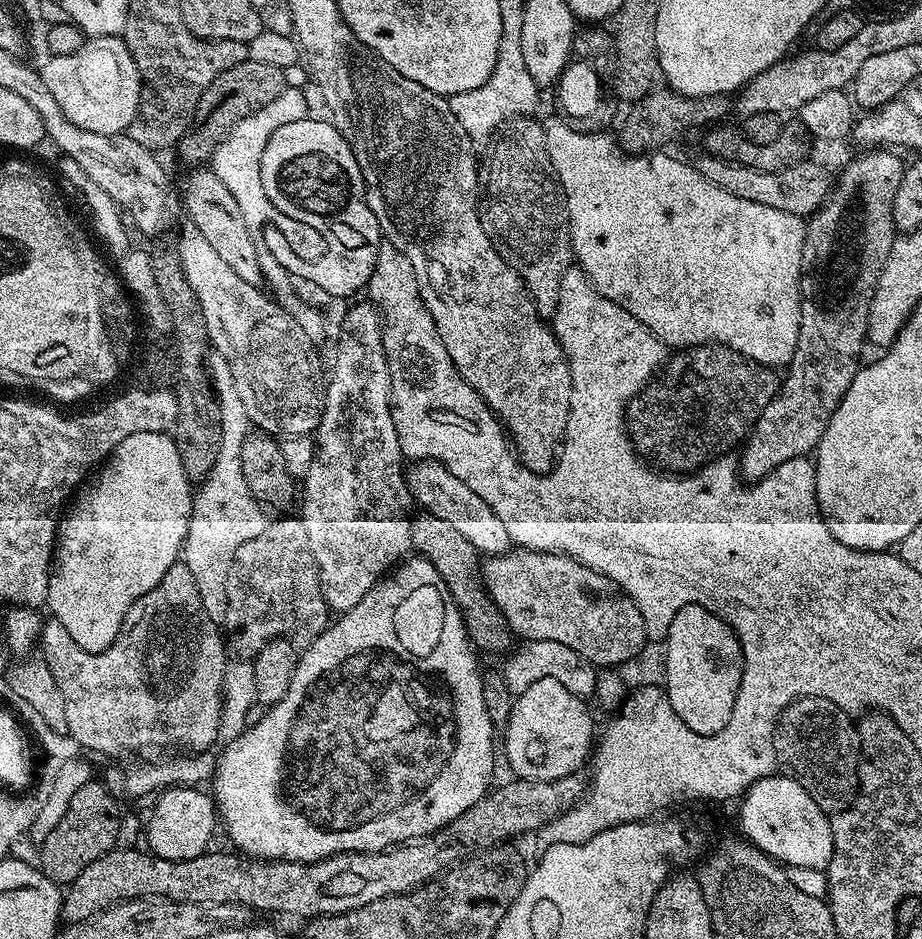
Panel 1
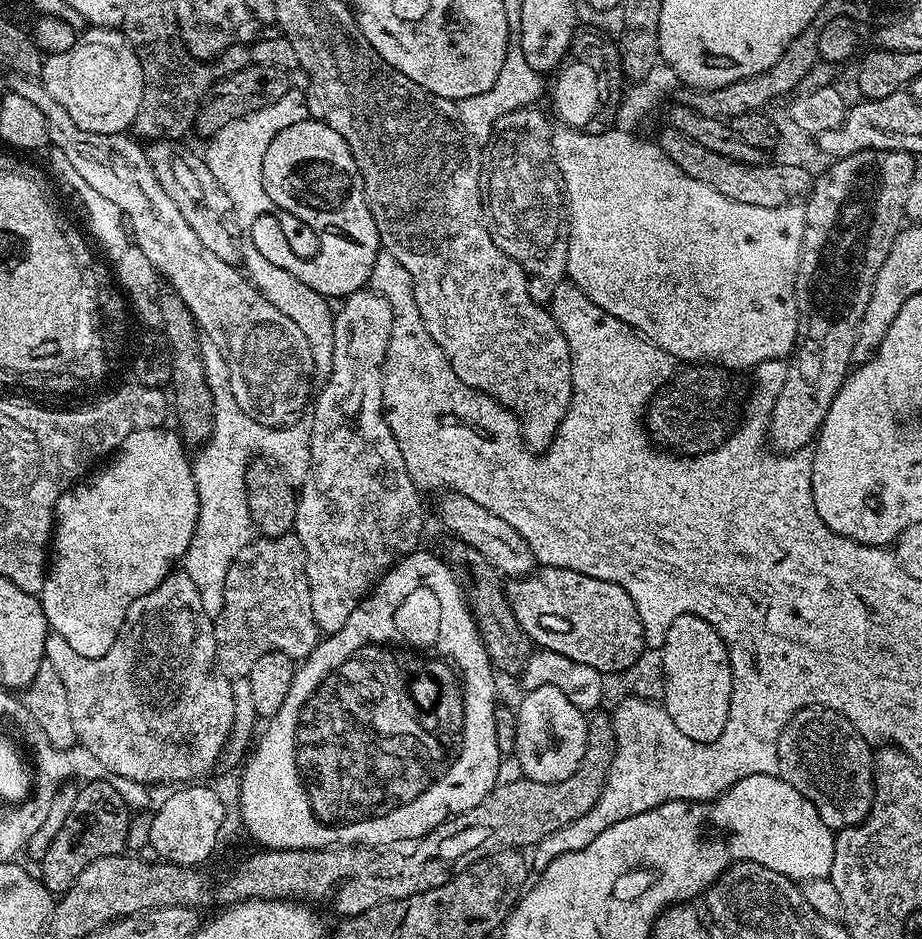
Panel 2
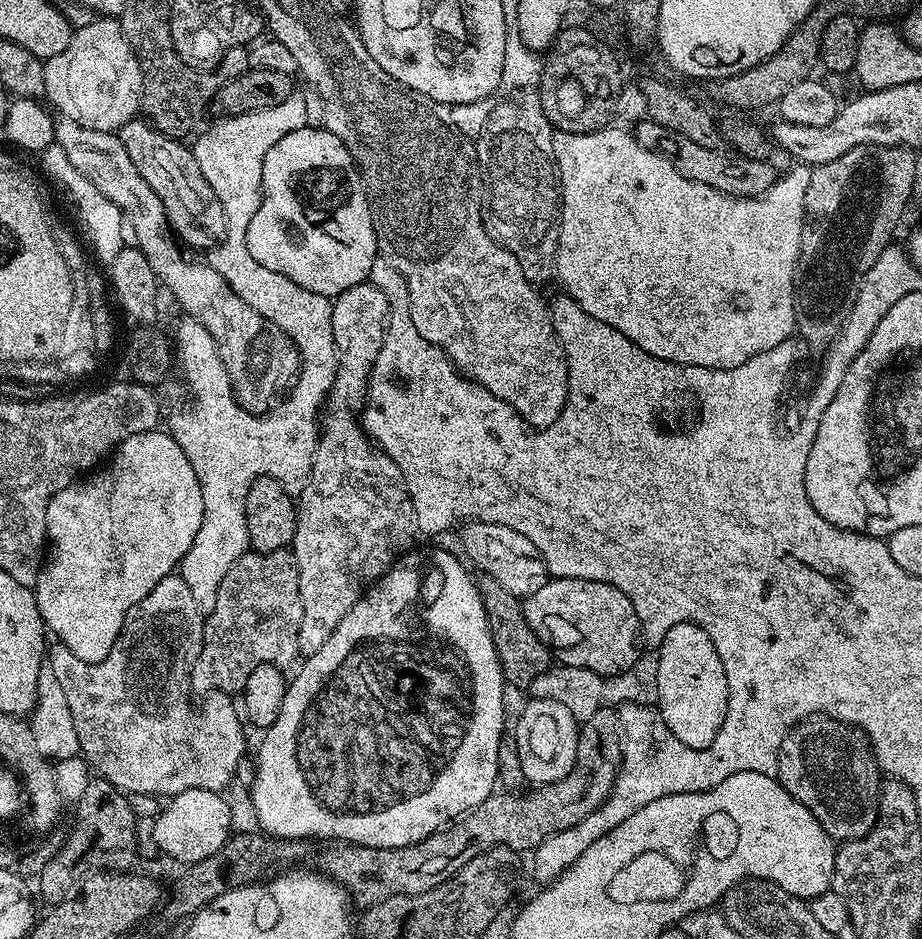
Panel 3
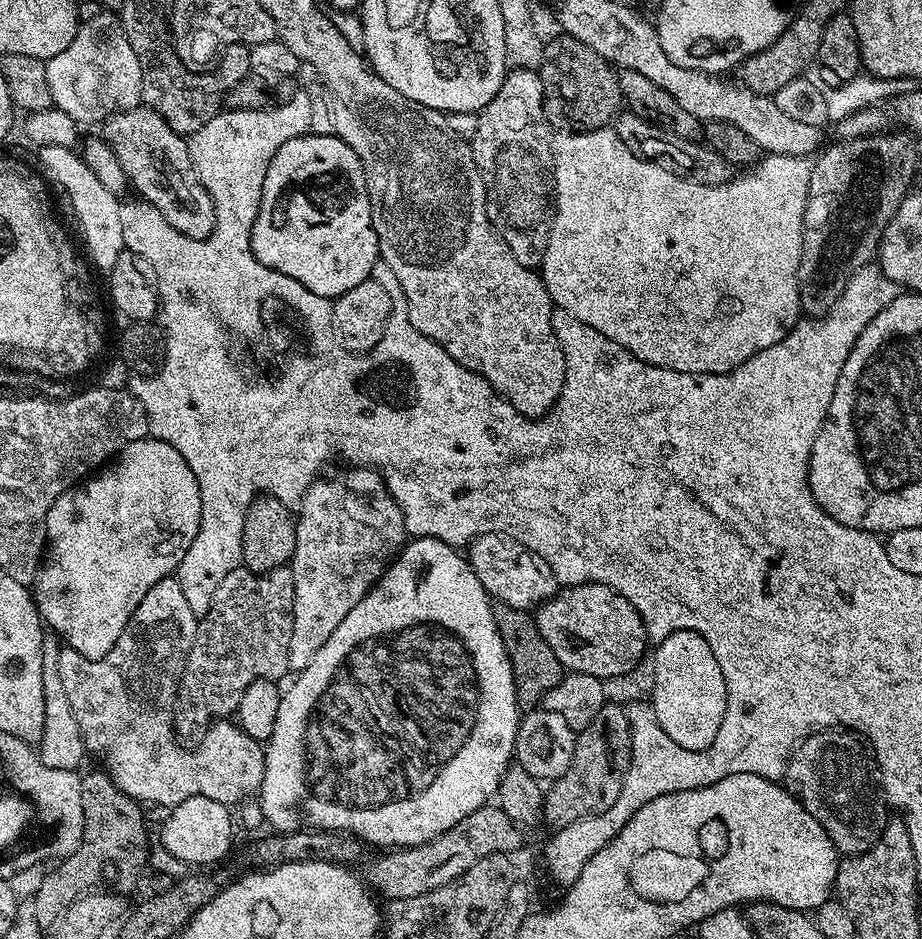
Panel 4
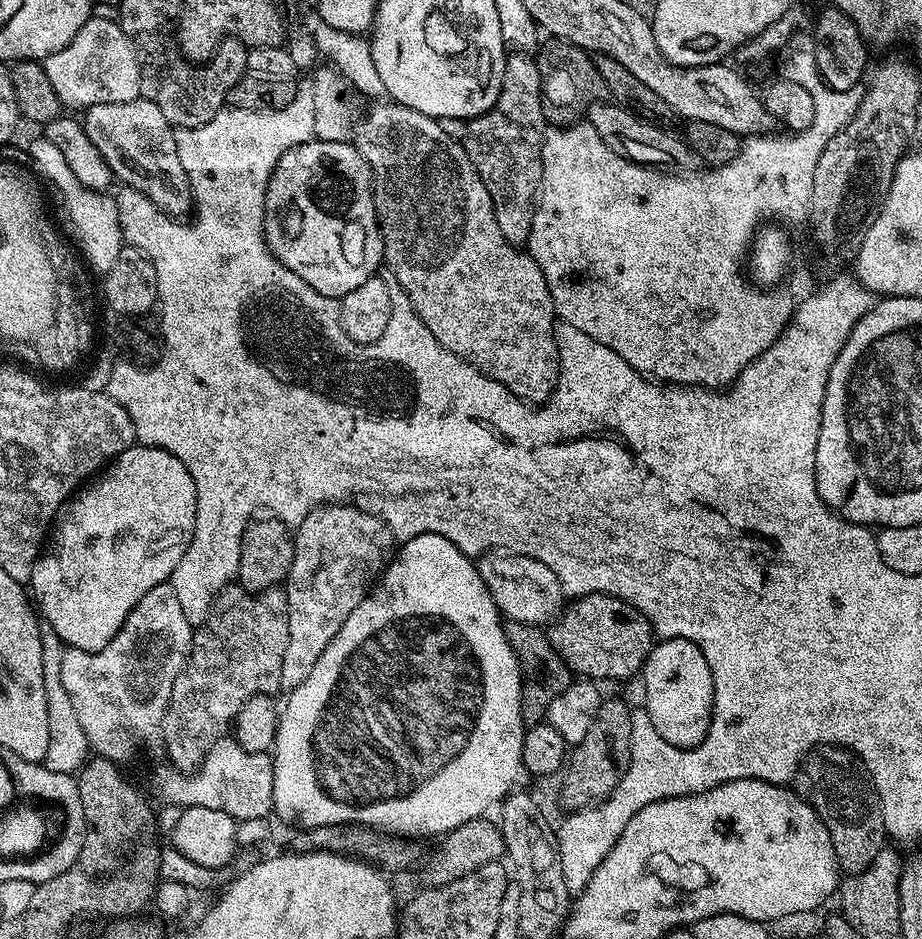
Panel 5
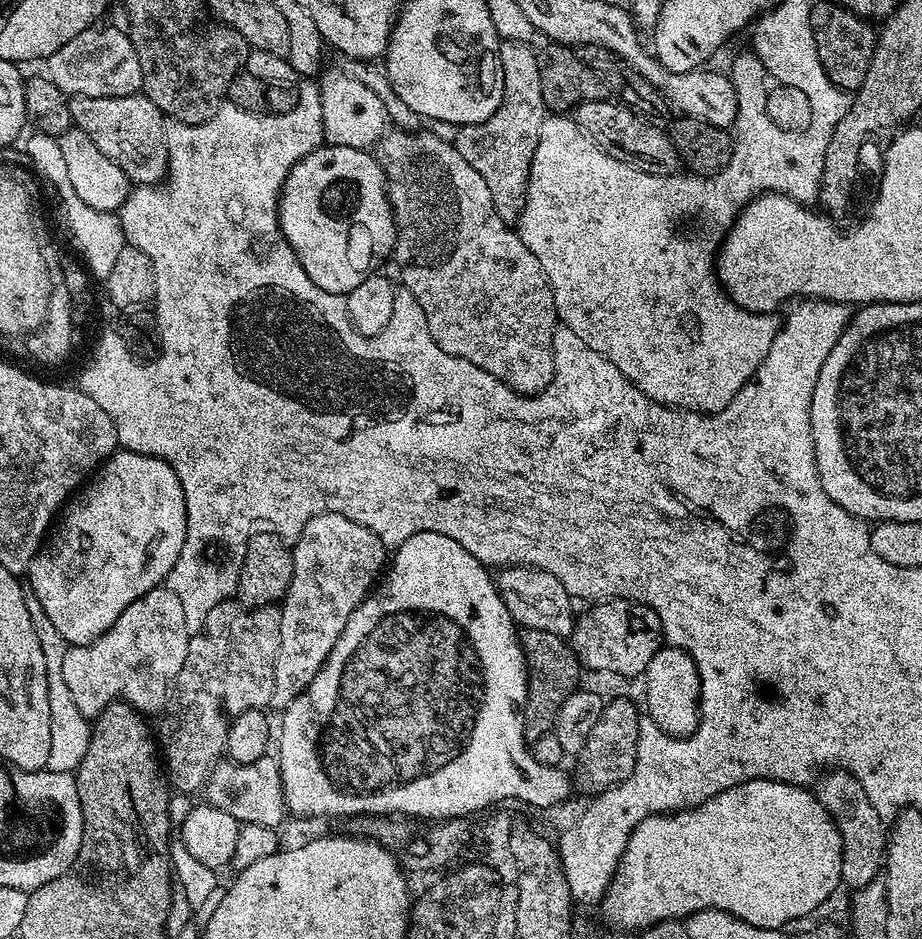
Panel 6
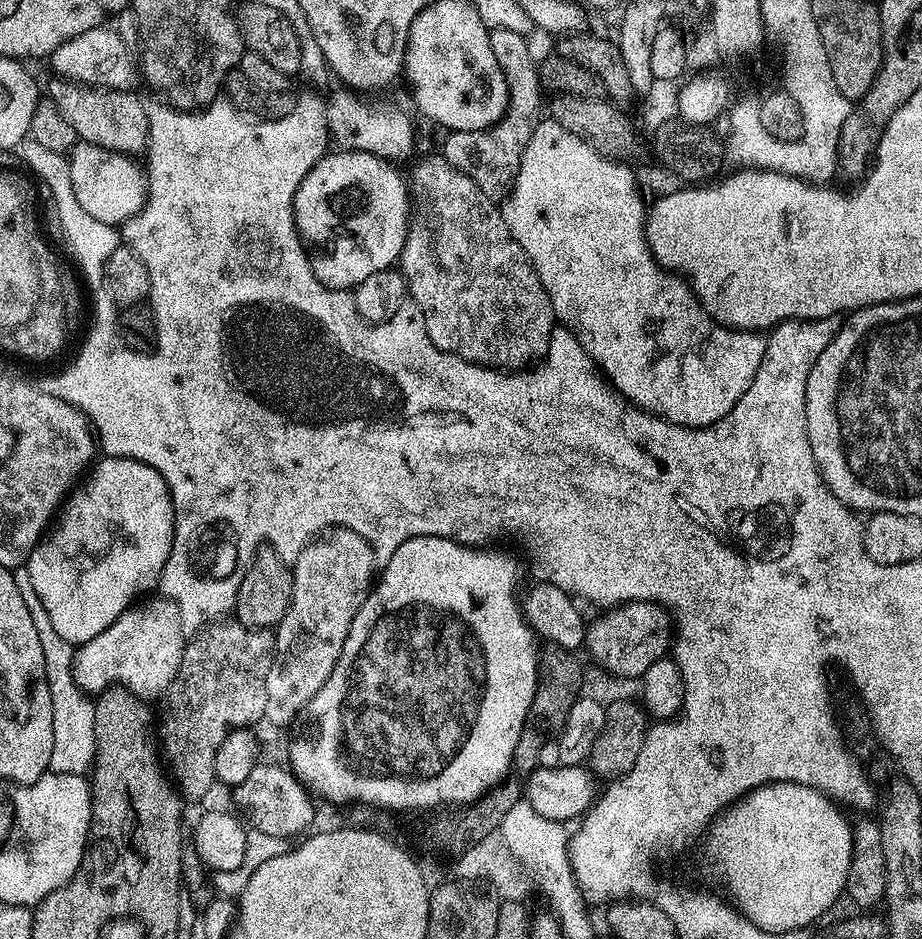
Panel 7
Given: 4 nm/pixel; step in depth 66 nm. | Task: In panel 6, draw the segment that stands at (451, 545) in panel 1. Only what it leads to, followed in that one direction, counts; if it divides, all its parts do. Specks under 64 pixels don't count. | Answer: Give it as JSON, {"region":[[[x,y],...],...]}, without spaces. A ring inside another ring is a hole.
{"region":[[[525,628],[519,633],[519,638],[524,664],[528,668],[528,700],[522,709],[524,738],[531,742],[555,729],[562,702],[566,702],[566,698],[570,698],[570,694],[574,694],[581,687],[582,665],[576,657],[576,651],[565,637],[550,634],[546,630]]]}

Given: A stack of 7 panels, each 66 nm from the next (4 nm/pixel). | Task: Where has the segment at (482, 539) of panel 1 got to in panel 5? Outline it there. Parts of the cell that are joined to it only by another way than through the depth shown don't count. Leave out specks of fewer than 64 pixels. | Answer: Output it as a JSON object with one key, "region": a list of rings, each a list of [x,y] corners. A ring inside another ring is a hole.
{"region":[[[493,550],[479,557],[478,567],[482,582],[486,582],[486,590],[490,590],[497,608],[500,609],[501,617],[544,626],[561,615],[566,597],[558,582],[558,574],[554,574],[550,566],[542,566],[542,562],[529,556]]]}

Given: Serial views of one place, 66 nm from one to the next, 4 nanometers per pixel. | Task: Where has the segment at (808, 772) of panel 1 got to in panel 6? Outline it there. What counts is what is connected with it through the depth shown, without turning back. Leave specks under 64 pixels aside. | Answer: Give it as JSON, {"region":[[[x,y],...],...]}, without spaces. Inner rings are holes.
{"region":[[[832,770],[819,777],[814,794],[830,814],[842,838],[842,870],[840,878],[848,890],[864,888],[881,875],[886,851],[886,822],[874,810],[858,777],[843,770]]]}

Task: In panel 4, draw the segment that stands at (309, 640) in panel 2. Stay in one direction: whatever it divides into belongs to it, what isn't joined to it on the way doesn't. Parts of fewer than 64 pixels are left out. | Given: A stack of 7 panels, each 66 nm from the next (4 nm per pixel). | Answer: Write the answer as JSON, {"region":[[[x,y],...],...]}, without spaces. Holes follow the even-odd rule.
{"region":[[[241,566],[230,570],[230,574],[226,574],[226,578],[218,582],[218,590],[214,590],[210,610],[206,610],[206,614],[199,617],[188,662],[184,673],[180,676],[180,687],[176,694],[176,711],[172,713],[177,737],[185,738],[184,736],[192,735],[195,737],[203,733],[217,718],[231,717],[236,711],[242,694],[246,694],[246,686],[250,686],[250,682],[279,681],[280,676],[289,675],[288,651],[292,633],[293,606],[294,578],[292,569],[288,566],[262,573],[250,572]]]}

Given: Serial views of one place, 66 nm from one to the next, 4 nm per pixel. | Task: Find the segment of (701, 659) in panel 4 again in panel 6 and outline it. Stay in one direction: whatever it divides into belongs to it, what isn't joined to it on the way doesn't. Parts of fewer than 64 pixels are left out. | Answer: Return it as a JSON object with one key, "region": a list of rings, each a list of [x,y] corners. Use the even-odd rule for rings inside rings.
{"region":[[[662,646],[654,658],[650,658],[650,666],[646,666],[642,677],[642,700],[648,703],[647,719],[653,720],[656,725],[668,736],[681,738],[692,735],[696,725],[700,723],[700,675],[696,664],[681,648]]]}

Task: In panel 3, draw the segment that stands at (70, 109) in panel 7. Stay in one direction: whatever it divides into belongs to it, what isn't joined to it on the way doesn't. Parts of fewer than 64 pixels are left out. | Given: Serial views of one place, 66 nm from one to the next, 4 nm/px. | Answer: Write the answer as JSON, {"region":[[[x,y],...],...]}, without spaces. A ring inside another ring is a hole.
{"region":[[[144,118],[126,122],[118,135],[122,146],[126,146],[126,154],[130,154],[134,166],[138,166],[138,174],[142,174],[150,190],[158,194],[164,213],[168,215],[171,231],[185,245],[188,243],[192,248],[211,249],[224,235],[224,207],[210,182],[206,182],[191,147],[187,143],[184,145],[177,137],[162,134]]]}

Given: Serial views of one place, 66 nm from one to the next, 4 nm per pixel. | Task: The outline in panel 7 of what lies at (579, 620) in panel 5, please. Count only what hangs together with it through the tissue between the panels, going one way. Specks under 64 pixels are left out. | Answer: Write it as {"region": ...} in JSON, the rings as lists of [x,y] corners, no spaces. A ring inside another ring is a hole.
{"region":[[[646,600],[624,602],[607,609],[605,616],[587,625],[583,647],[613,677],[643,677],[656,660],[669,655],[674,640],[674,624],[669,613],[658,604]]]}

